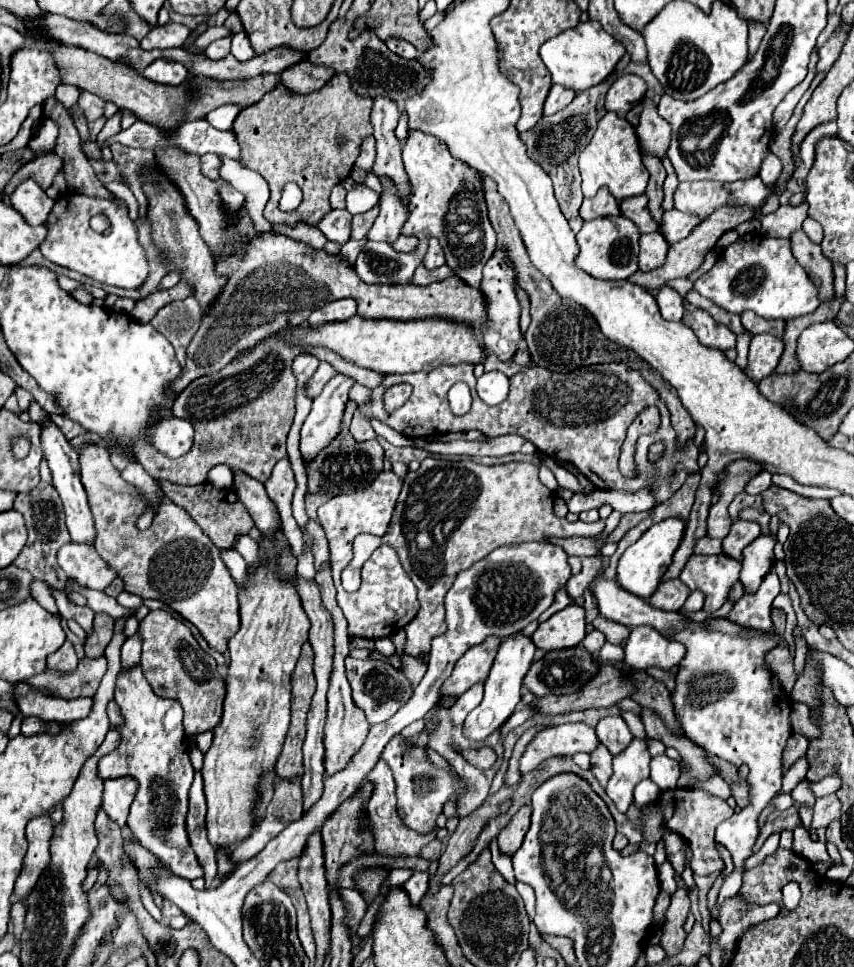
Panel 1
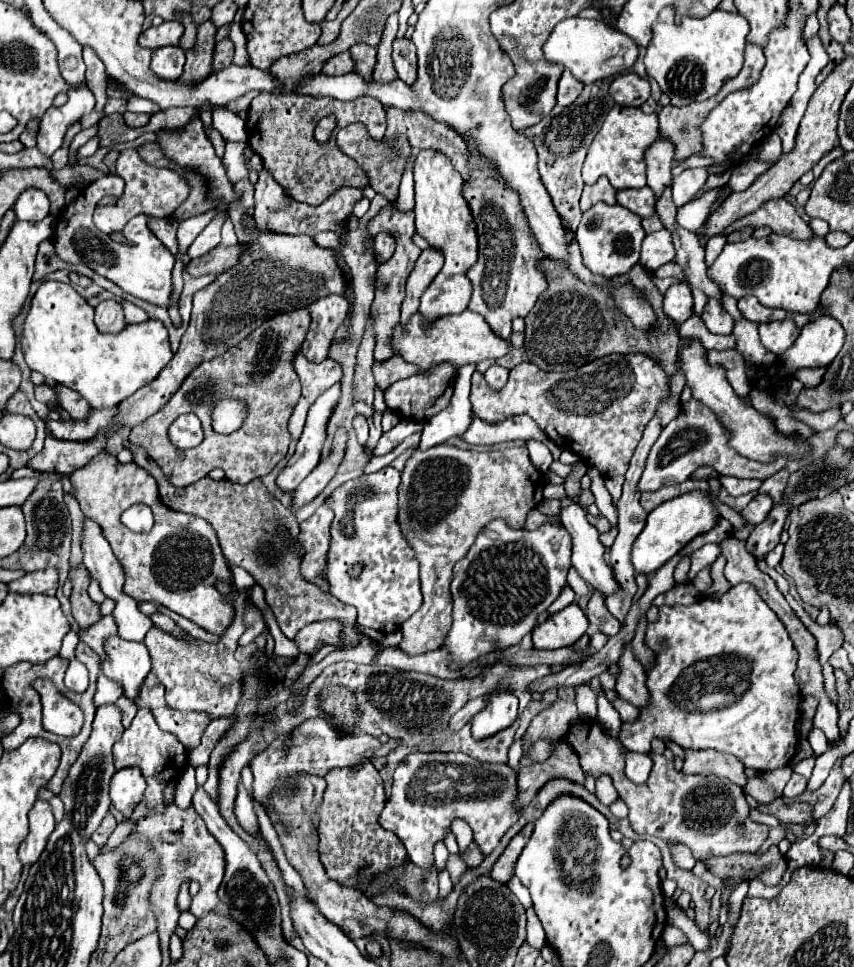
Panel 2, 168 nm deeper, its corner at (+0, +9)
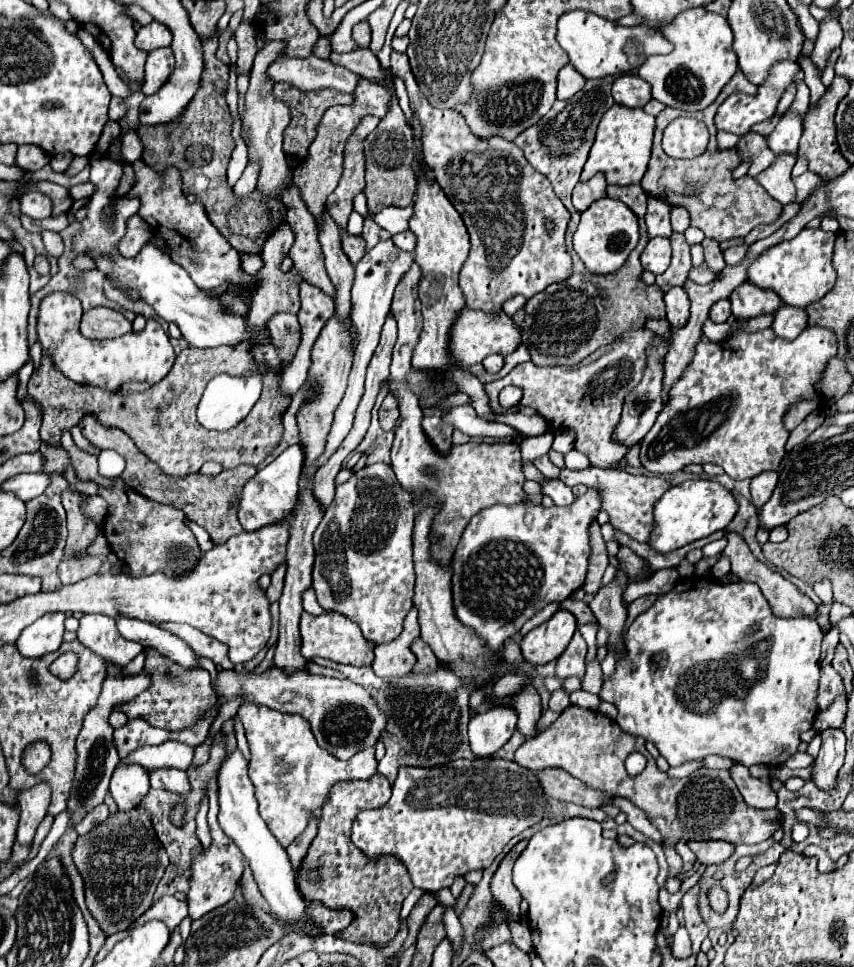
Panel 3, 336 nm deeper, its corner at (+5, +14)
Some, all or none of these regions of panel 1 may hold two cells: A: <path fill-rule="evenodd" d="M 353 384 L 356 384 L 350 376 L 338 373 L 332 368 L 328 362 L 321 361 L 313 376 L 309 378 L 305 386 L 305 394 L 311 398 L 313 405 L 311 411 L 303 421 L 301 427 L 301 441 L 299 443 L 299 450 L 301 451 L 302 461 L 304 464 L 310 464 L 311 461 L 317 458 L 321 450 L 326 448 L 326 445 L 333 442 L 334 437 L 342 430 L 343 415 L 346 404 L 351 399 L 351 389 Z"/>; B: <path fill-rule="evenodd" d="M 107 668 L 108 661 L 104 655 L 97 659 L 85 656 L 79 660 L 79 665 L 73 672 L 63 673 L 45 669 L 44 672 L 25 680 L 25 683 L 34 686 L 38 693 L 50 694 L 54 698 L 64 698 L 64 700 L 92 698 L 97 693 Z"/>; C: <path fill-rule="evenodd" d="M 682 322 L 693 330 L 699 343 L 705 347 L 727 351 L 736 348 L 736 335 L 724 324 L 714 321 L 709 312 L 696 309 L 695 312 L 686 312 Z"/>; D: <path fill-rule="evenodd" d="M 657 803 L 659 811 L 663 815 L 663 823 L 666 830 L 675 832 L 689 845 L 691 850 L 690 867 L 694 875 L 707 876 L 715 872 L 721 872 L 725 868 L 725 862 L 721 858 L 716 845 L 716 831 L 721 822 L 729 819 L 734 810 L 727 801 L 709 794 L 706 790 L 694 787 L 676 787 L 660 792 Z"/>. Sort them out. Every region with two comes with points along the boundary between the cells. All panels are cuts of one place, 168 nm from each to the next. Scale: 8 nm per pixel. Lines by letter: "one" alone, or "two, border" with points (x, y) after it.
A: two, border (337, 372), (324, 386), (313, 400)
B: one
C: one
D: one

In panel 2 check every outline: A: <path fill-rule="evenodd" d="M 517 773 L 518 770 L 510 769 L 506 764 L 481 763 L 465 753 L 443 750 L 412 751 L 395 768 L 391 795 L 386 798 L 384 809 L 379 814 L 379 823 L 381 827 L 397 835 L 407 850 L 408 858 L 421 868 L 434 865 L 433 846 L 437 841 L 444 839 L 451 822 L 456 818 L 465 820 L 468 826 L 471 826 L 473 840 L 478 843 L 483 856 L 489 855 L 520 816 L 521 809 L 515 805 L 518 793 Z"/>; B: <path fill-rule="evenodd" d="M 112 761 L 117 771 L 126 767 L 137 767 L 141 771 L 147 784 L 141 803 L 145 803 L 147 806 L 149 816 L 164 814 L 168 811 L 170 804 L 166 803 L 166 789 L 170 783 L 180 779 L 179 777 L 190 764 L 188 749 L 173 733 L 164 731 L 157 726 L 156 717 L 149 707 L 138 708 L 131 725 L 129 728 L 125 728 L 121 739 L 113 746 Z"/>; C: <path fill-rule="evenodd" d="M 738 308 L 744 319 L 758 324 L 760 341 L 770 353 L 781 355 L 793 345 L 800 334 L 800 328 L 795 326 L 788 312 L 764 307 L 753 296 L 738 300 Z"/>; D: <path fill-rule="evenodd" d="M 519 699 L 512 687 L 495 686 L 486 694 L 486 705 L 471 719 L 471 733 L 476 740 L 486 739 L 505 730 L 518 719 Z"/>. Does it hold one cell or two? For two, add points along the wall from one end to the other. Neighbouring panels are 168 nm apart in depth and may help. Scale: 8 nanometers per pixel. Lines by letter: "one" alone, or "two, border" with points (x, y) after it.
A: one
B: one
C: two, border (788, 317), (773, 320), (758, 324)
D: one

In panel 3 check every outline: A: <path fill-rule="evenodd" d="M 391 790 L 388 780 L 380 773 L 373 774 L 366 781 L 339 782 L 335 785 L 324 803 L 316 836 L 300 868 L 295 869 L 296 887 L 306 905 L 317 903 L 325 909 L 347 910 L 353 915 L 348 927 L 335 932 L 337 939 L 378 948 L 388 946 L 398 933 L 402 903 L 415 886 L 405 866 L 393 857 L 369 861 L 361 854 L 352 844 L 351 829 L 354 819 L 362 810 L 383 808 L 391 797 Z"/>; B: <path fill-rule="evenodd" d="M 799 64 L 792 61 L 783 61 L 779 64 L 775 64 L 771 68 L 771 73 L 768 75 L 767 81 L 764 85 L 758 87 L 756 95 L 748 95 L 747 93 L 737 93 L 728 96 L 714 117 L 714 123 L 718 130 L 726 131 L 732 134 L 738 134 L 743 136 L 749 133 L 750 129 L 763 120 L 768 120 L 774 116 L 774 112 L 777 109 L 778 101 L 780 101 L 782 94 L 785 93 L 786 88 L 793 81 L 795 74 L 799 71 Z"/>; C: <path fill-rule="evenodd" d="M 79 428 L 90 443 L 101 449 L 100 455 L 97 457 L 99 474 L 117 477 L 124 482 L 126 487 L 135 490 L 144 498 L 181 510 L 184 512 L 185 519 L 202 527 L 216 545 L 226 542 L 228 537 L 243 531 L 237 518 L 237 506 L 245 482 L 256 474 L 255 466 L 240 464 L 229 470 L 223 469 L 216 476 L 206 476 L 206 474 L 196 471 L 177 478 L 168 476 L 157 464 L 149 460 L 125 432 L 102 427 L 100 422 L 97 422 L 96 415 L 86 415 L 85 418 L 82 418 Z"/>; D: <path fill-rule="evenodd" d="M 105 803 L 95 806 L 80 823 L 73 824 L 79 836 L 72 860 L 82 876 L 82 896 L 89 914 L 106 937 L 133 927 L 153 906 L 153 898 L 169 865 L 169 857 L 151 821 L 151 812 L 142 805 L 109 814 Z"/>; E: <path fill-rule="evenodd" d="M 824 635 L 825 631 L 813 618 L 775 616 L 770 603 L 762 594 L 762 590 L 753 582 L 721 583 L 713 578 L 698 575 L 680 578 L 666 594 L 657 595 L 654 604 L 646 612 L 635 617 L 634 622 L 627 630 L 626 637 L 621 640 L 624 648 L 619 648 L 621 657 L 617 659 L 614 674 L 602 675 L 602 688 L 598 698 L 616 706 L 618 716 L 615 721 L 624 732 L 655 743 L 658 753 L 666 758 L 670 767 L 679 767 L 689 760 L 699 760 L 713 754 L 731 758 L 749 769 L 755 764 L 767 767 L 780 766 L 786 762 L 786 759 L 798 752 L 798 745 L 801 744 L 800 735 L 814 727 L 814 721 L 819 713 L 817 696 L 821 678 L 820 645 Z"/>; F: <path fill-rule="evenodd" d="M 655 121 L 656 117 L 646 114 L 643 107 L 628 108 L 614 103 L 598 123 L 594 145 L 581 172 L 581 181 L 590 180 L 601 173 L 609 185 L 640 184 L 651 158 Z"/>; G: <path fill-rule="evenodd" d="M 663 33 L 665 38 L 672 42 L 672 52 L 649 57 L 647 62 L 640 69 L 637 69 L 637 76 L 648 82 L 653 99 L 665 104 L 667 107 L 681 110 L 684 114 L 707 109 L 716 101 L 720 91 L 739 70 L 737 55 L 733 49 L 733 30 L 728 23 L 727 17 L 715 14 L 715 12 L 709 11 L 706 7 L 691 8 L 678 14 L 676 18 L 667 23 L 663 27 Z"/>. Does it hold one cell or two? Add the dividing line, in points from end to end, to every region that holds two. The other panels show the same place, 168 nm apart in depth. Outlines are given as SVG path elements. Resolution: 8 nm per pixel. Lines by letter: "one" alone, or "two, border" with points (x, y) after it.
A: one
B: one
C: two, border (101, 449), (115, 449), (123, 457), (124, 467), (117, 477)
D: two, border (109, 814), (85, 833), (79, 835)
E: one
F: one
G: one

